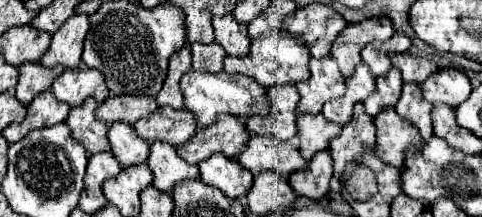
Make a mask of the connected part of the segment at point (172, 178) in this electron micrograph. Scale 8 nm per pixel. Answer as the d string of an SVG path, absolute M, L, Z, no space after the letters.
M151 142L147 166L153 172L153 186L167 194L173 190L177 182L199 178L199 168L195 164L187 164L175 152L175 148L165 142Z

